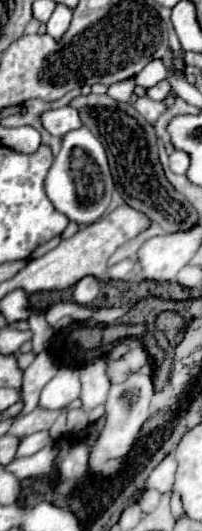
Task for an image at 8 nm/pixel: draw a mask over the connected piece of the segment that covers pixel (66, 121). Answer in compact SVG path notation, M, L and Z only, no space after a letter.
M73 107L63 109L49 109L41 113L41 125L55 137L63 137L67 131L81 127L79 113Z

